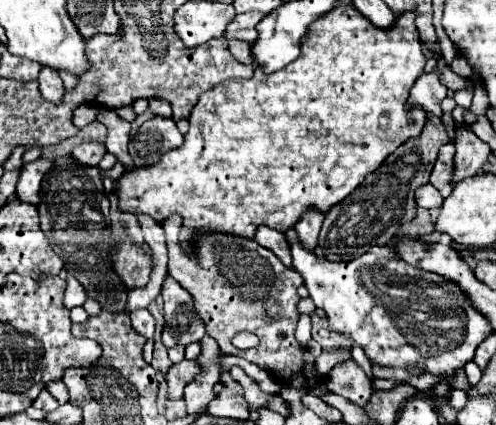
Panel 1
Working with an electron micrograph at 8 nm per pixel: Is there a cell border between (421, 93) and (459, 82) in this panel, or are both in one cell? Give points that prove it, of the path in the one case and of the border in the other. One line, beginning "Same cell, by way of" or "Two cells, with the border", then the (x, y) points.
Two cells, with the border (437, 68), (438, 72), (441, 72), (440, 80), (444, 82), (448, 89)

